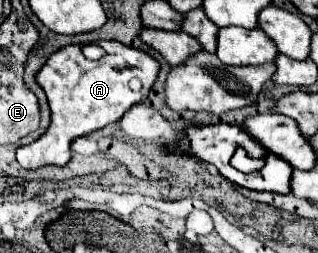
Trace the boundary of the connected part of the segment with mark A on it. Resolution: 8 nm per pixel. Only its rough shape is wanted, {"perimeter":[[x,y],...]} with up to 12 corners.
{"perimeter":[[114,40],[78,44],[36,74],[52,120],[22,168],[66,166],[76,138],[148,96],[160,64]]}

